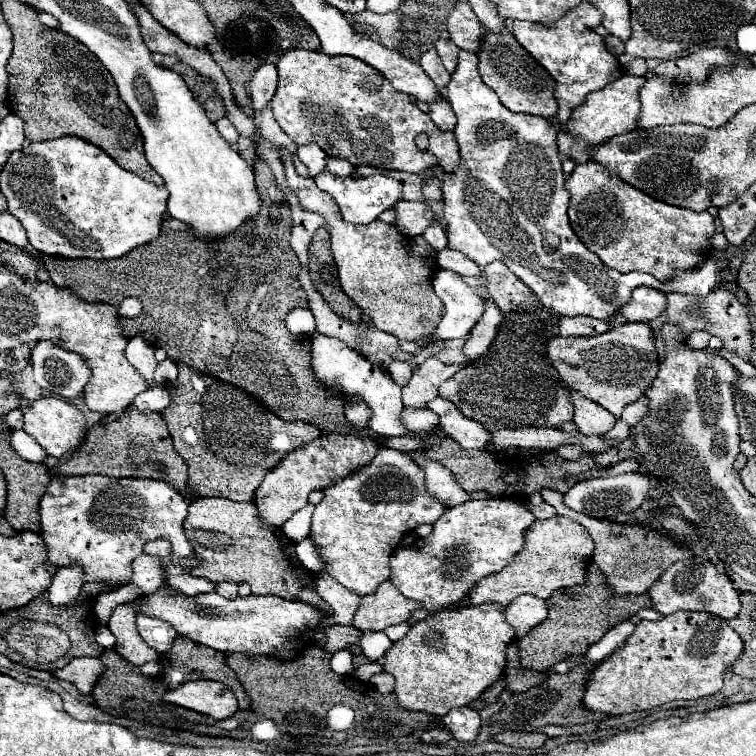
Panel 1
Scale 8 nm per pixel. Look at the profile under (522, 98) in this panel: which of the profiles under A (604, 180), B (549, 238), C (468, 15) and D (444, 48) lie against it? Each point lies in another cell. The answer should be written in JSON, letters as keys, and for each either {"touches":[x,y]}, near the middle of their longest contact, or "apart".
{"A":"apart","B":{"touches":[498,96]},"C":{"touches":[481,39]},"D":"apart"}

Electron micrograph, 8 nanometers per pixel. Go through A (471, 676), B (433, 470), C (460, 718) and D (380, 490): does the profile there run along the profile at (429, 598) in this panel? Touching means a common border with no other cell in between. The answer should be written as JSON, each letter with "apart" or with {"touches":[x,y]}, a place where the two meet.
{"A":{"touches":[445,607]},"B":{"touches":[468,500]},"C":"apart","D":{"touches":[389,561]}}

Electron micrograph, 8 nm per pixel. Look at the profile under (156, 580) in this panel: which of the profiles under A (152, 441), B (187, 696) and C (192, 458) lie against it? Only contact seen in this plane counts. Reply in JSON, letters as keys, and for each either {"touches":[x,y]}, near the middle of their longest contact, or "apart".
{"A":"apart","B":"apart","C":"apart"}

